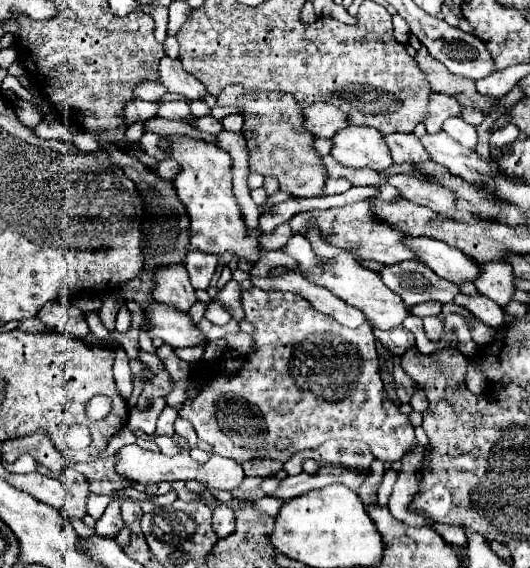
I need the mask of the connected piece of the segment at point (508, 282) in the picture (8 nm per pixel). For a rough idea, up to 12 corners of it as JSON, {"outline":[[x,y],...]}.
{"outline":[[483,262],[479,294],[499,306],[511,302],[513,274],[507,262]]}

